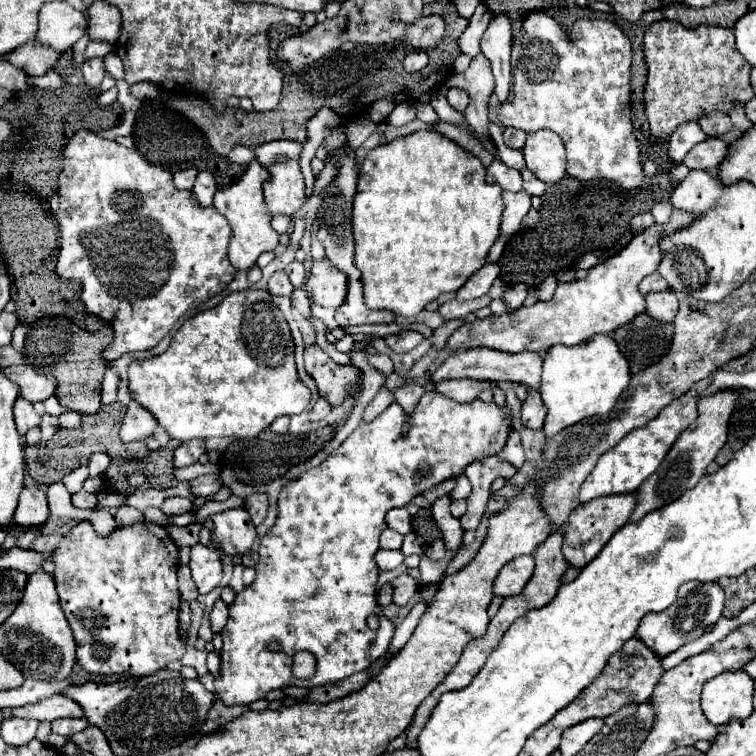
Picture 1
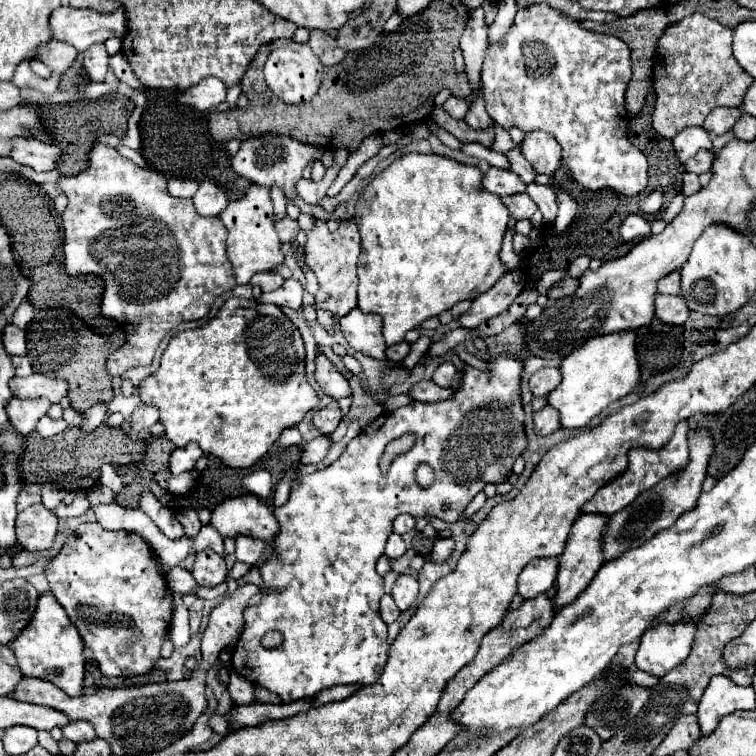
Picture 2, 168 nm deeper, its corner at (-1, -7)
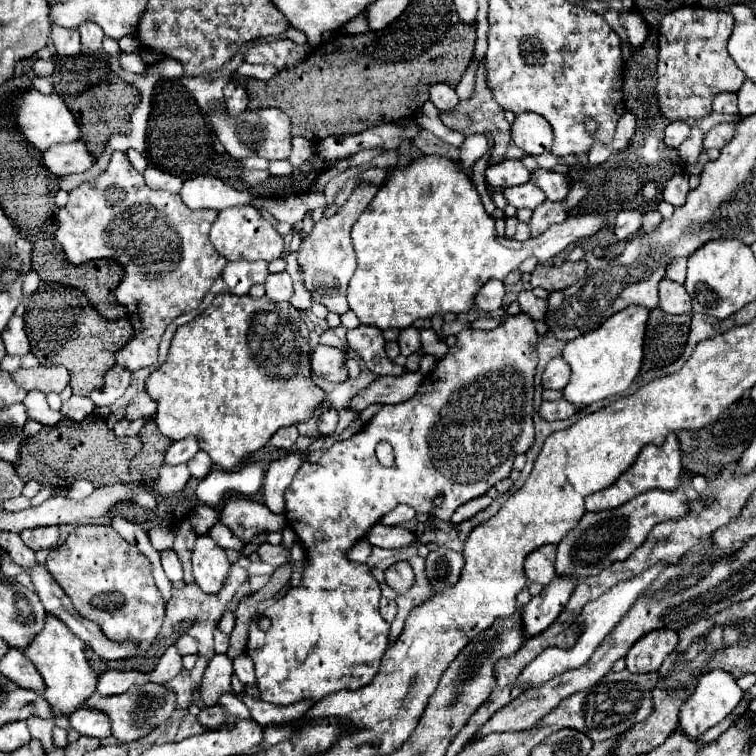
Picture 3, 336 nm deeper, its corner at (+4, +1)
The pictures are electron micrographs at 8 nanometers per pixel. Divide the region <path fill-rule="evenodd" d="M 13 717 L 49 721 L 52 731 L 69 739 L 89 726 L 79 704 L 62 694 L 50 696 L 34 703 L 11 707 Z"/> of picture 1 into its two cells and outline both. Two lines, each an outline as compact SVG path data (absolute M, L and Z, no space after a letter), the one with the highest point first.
M62 694L50 696L34 703L11 707L13 717L54 722L60 718L82 718L79 704Z
M86 717L60 718L52 722L52 731L54 734L59 734L69 739L71 735L74 735L76 732L81 732L89 725Z

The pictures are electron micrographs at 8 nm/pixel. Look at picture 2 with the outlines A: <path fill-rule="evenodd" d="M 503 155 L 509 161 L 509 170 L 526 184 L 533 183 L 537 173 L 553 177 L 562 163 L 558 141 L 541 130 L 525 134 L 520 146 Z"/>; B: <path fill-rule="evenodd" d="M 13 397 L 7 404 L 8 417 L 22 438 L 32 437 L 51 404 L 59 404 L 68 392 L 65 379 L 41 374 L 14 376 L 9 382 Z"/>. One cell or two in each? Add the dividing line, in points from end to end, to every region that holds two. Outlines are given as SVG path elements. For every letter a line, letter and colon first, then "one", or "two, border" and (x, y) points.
A: two, border (519, 146), (518, 148), (525, 160), (536, 174)
B: two, border (13, 396), (27, 399), (45, 398), (51, 403)

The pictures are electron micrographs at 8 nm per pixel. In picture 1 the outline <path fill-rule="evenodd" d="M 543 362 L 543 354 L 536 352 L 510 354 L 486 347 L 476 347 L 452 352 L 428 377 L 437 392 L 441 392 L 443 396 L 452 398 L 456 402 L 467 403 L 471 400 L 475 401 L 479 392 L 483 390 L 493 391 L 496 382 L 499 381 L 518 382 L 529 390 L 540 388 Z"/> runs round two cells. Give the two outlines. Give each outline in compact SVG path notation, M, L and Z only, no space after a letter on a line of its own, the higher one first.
M486 347L475 349L458 350L451 353L446 360L436 368L430 381L439 383L441 380L454 380L456 378L472 378L477 381L492 381L496 384L499 381L518 382L529 390L540 388L542 382L543 354L536 352L518 352L510 354L500 350Z
M456 378L454 380L441 380L439 383L432 383L437 392L443 396L452 398L456 402L467 403L475 401L479 392L483 390L494 390L495 384L492 381L477 381L472 378Z

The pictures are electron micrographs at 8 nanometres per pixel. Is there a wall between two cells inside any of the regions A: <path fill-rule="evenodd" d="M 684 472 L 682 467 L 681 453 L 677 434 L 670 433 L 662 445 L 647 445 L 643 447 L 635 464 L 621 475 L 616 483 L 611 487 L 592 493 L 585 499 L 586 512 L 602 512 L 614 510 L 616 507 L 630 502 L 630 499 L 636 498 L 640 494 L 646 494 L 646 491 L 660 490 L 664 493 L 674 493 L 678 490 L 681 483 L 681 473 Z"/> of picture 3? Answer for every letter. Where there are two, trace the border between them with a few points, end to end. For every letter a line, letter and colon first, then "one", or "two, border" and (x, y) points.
A: one

